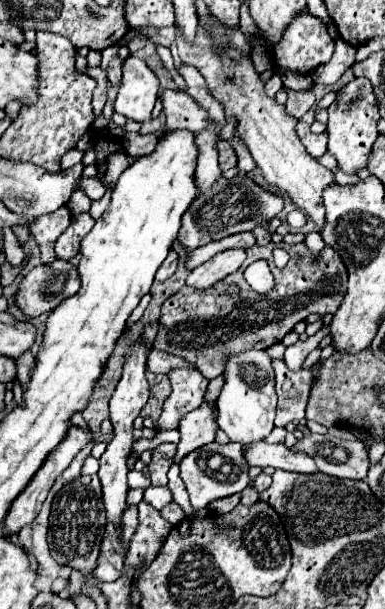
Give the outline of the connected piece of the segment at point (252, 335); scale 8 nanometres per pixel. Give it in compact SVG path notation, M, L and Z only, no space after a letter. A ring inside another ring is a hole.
M270 243L266 247L254 245L246 253L248 257L244 261L244 267L218 281L210 289L198 291L192 287L182 287L176 295L164 301L154 349L184 357L194 363L206 379L214 379L222 373L222 365L226 365L226 357L230 357L230 353L242 353L246 349L268 349L270 345L282 341L282 337L290 333L292 327L298 321L304 321L308 315L334 313L342 297L346 295L346 265L330 247L322 251L318 263L312 261L312 255L304 243ZM274 247L284 247L290 253L290 261L282 269L278 269L272 261ZM254 259L266 259L274 273L276 285L266 295L254 293L244 279L244 269ZM228 283L236 283L240 287L240 297L230 297L226 293Z

